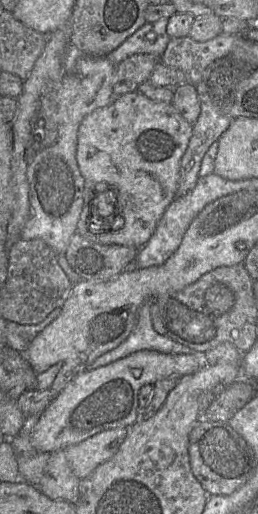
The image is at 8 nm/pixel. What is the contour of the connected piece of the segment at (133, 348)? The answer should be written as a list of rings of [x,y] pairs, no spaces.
[[[147,301],[140,306],[136,325],[125,341],[116,348],[99,356],[92,363],[81,368],[81,370],[91,370],[105,366],[141,350],[156,351],[164,354],[196,353],[166,335],[158,334],[154,330],[151,318],[152,302]]]

